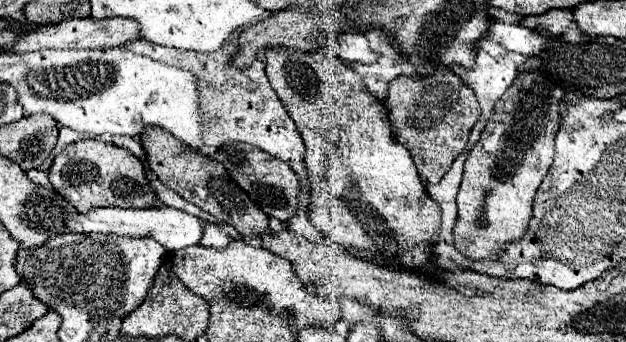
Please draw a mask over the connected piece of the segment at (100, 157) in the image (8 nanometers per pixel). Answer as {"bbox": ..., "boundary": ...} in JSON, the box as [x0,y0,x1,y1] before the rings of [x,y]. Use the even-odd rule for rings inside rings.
{"bbox":[49,140,157,214],"boundary":[[[79,140],[63,148],[49,168],[49,182],[81,214],[89,212],[91,208],[103,206],[117,208],[157,206],[157,194],[147,180],[143,162],[137,160],[129,150],[99,140]]]}

